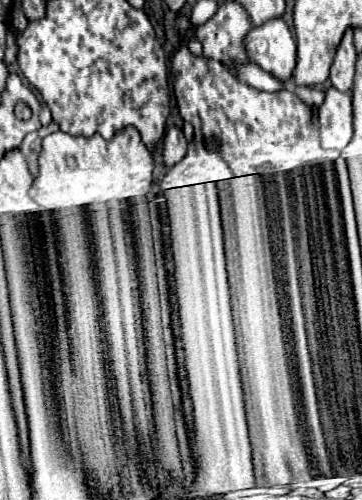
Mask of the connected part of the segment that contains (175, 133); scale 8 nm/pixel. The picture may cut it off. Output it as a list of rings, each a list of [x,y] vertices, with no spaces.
[[[171,126],[163,138],[163,162],[165,166],[173,166],[185,158],[189,140],[181,132],[181,128]]]

